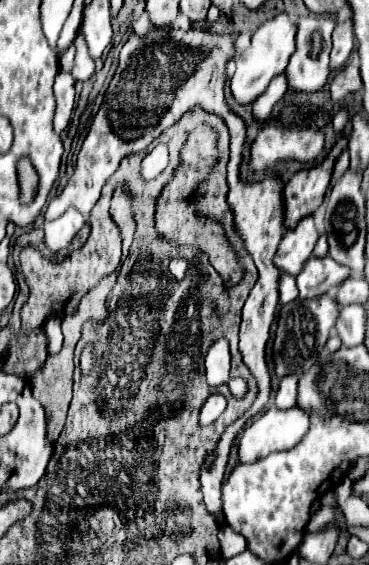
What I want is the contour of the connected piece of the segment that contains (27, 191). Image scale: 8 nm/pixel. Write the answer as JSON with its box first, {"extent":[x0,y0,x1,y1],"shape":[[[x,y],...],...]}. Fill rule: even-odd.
{"extent":[18,158,38,201],"shape":[[[22,158],[18,163],[18,183],[22,189],[22,199],[30,201],[36,195],[36,185],[38,185],[38,175],[32,167],[28,158]]]}

